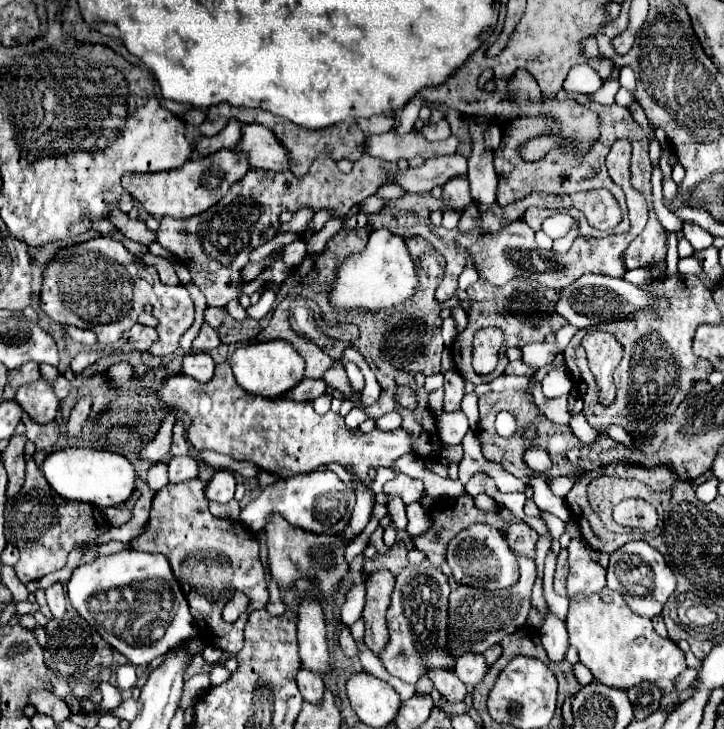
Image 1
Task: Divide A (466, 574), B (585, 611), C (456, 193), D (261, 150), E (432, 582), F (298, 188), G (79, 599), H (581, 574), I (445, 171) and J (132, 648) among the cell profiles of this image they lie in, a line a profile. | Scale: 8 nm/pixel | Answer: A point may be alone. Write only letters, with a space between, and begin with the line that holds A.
A
B
C
D
E
F
G J
H
I

